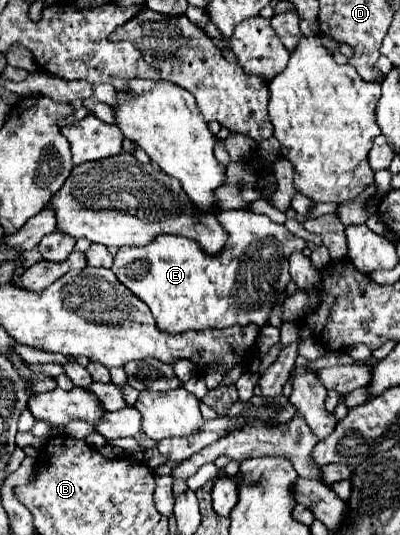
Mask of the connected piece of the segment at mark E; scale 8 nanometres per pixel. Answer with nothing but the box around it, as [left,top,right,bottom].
[113,209,307,333]

